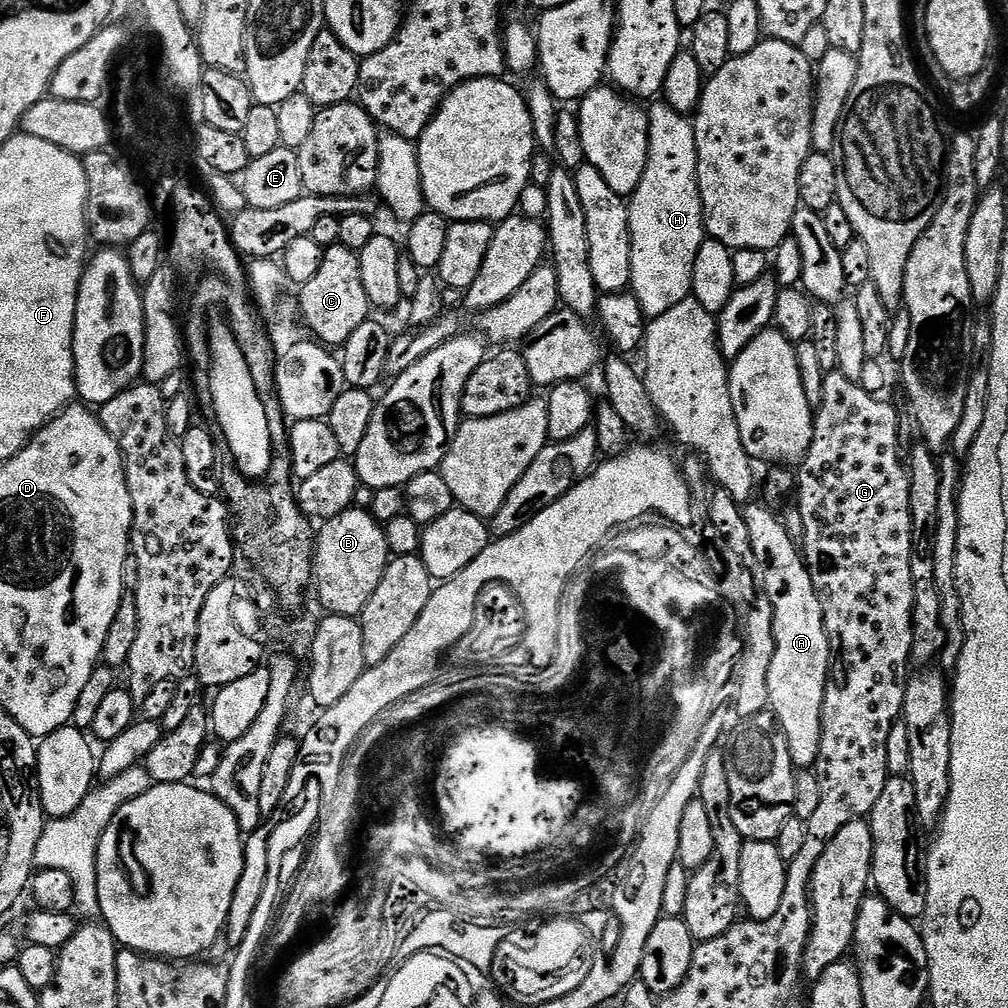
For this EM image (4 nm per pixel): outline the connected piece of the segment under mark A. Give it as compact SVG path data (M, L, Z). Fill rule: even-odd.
M753 502L743 509L743 518L749 530L750 546L756 559L755 571L760 574L759 587L770 598L772 603L772 633L776 635L776 647L772 649L772 661L768 663L768 702L770 711L776 716L787 740L787 749L793 767L798 770L813 767L821 746L822 702L828 681L828 635L824 625L824 615L814 582L804 563L801 549L792 541L788 528L771 512L771 507L763 508L759 502Z

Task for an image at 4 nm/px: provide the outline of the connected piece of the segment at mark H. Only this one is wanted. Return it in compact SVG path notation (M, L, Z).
M656 102L653 108L647 109L648 114L648 157L646 158L646 170L642 174L642 182L632 191L628 206L628 229L630 230L630 242L632 243L632 283L631 295L635 296L638 306L644 311L649 321L658 318L666 311L673 309L678 302L692 296L692 275L694 274L694 258L698 258L698 250L706 238L704 231L704 207L700 201L700 187L696 177L696 130L693 121L683 112L679 112L665 102Z

